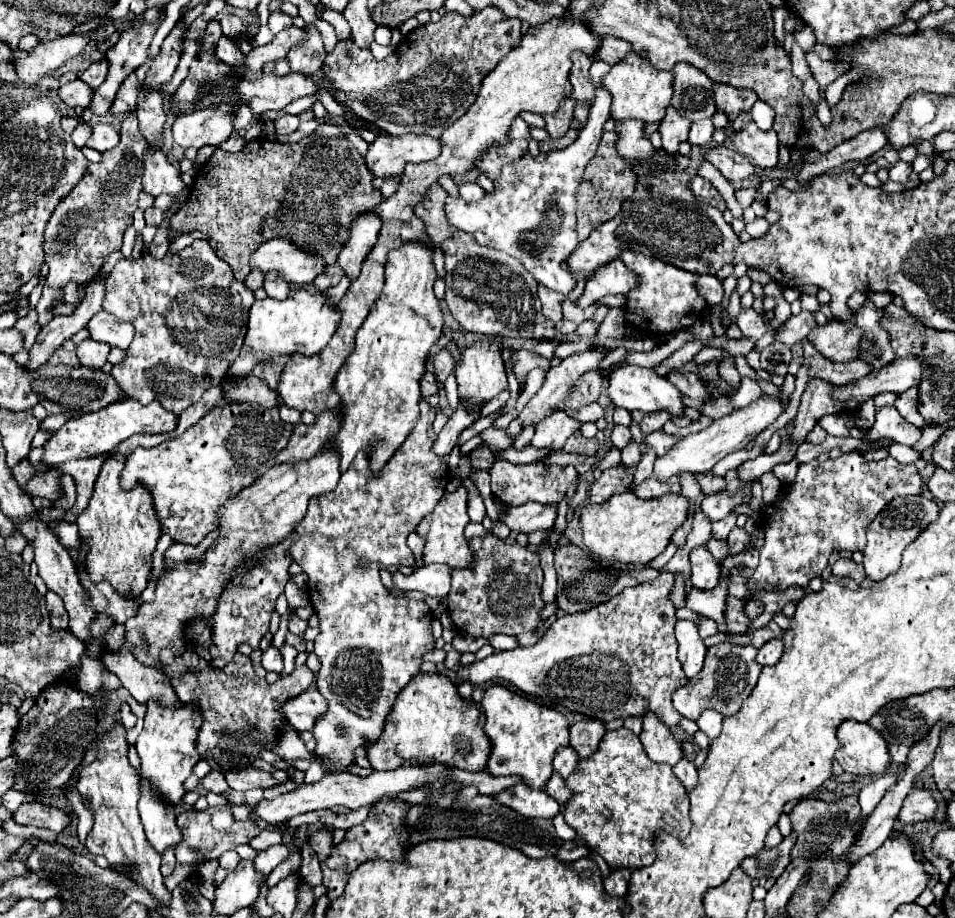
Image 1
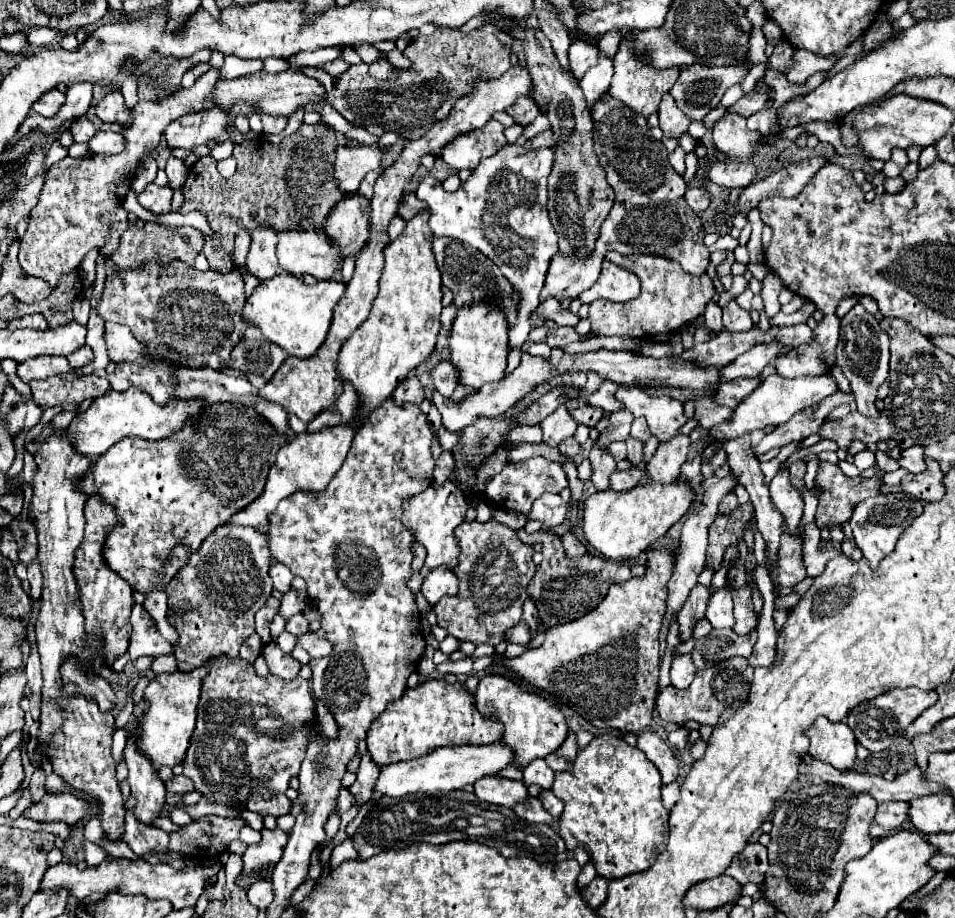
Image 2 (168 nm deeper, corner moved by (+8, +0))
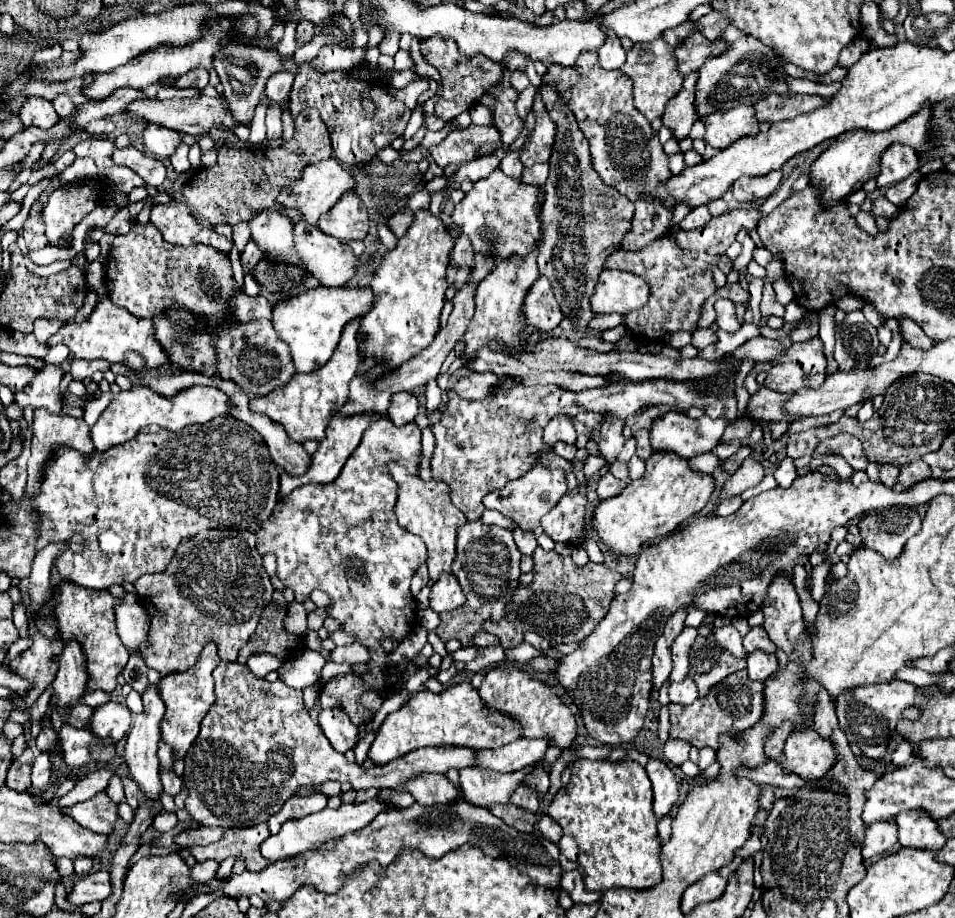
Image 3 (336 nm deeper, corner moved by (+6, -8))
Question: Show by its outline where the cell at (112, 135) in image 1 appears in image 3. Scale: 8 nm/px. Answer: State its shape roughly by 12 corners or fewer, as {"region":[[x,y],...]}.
{"region":[[135,147],[115,149],[113,161],[131,167],[145,185],[165,181],[165,165]]}

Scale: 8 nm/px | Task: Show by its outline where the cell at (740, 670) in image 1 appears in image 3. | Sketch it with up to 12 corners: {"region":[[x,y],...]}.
{"region":[[745,669],[705,699],[669,705],[671,739],[719,749],[763,715],[761,681]]}

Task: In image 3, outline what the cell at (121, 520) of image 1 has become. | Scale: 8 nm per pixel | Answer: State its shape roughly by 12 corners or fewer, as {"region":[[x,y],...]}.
{"region":[[57,587],[57,623],[85,653],[87,689],[111,693],[129,651],[109,591]]}

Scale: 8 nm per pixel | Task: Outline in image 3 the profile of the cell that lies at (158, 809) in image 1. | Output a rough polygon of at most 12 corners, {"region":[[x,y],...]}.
{"region":[[149,685],[133,717],[123,761],[145,799],[157,801],[157,743],[165,715],[159,687]]}

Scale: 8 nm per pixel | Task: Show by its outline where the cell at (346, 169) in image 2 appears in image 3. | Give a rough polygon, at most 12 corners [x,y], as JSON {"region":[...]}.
{"region":[[337,159],[307,165],[277,203],[317,225],[349,189]]}

